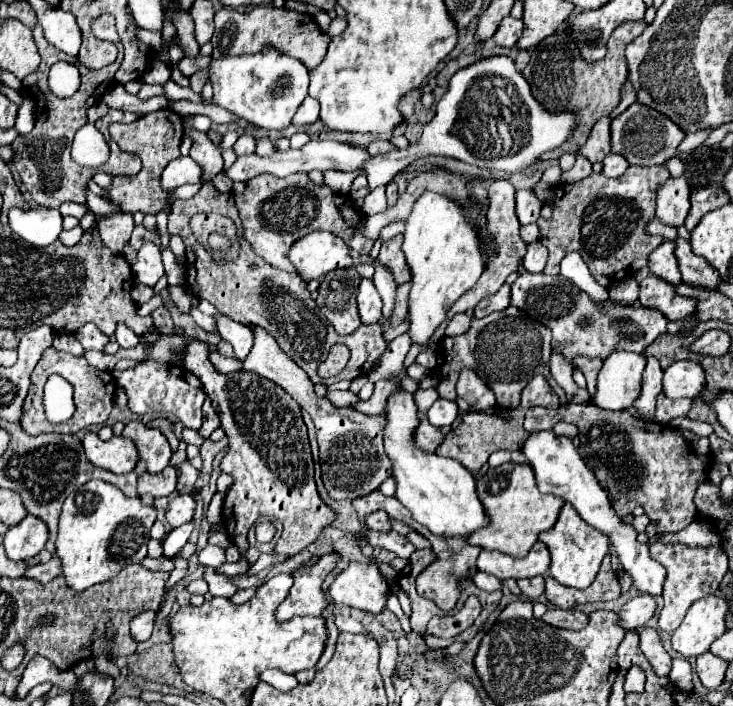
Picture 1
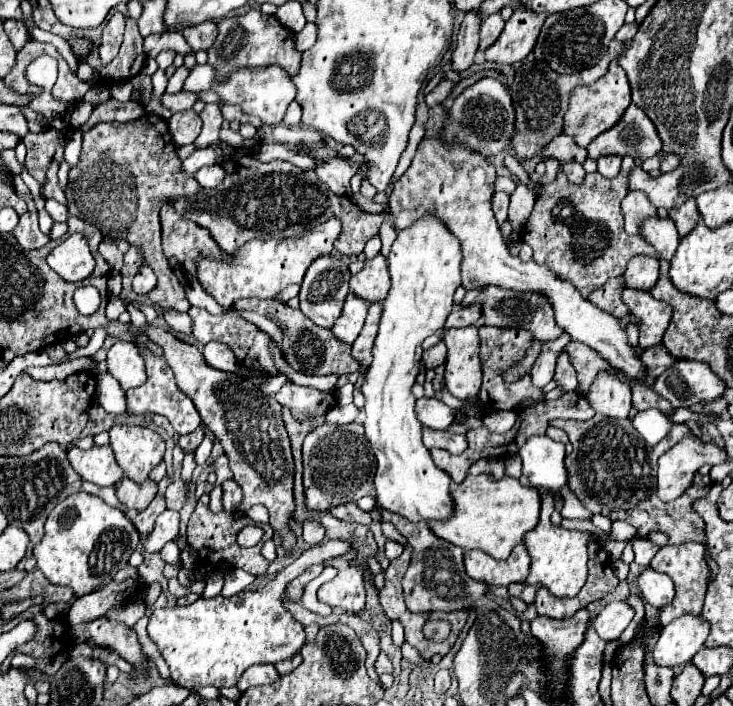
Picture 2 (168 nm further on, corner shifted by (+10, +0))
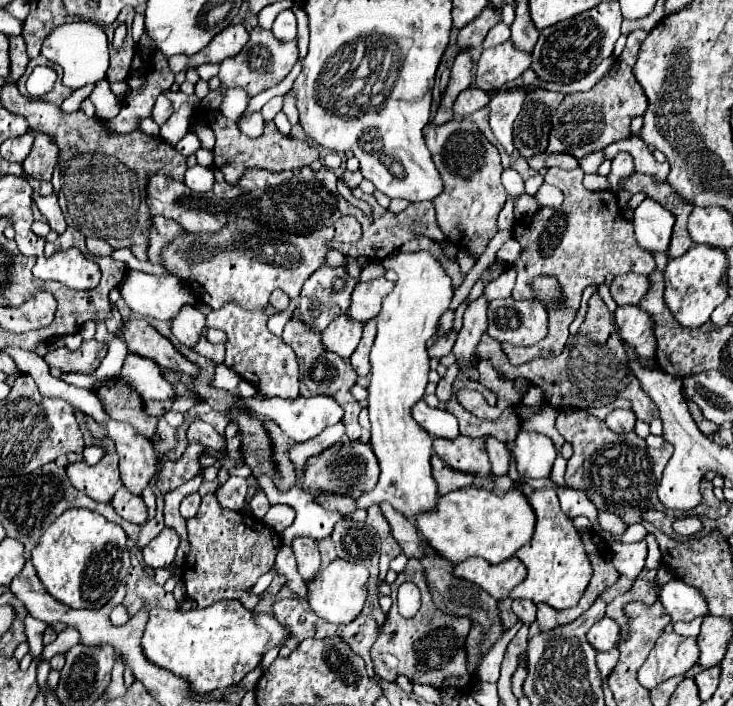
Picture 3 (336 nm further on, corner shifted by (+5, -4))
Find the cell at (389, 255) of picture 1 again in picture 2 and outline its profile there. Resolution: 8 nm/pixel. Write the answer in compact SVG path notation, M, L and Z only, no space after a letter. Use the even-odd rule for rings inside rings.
M378 254L368 260L356 276L350 278L350 292L368 304L382 302L390 290L390 274L386 270L386 258Z

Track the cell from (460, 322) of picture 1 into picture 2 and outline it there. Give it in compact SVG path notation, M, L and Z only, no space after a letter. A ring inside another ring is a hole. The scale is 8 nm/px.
M478 324L450 330L444 336L444 344L448 348L444 372L448 390L460 400L476 396L482 384L478 356Z

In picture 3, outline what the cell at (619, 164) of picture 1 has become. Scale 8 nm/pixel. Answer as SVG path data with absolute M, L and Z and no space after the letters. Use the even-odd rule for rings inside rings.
M619 152L613 160L611 160L611 172L609 172L609 190L617 192L617 182L619 178L623 176L629 176L633 174L635 168L633 168L633 158L629 152Z

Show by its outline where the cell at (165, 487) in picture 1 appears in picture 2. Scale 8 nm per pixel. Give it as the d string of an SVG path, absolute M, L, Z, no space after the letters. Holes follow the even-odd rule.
M122 478L122 482L116 488L118 500L126 508L134 508L138 512L142 512L152 502L152 498L156 496L156 492L158 492L158 486L152 480L146 480L142 484L136 484L130 478Z

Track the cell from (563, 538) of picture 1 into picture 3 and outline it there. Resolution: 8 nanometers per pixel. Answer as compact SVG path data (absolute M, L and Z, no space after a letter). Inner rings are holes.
M553 488L535 490L529 494L529 502L537 514L535 534L529 544L525 544L517 558L527 566L527 578L511 592L511 598L529 598L533 602L545 602L557 610L573 608L581 600L589 580L593 576L591 562L585 554L583 542L579 532L575 530L573 522L561 512L559 500Z

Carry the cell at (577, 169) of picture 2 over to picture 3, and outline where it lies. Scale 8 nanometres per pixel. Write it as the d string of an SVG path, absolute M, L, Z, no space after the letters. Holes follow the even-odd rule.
M587 174L583 178L583 186L587 186L587 190L605 190L609 188L609 180L601 174Z

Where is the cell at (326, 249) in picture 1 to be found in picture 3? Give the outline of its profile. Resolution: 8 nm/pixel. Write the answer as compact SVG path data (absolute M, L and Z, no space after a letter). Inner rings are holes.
M343 216L333 226L321 228L309 236L265 230L239 218L235 226L223 226L219 234L185 234L175 238L163 248L163 266L171 274L183 278L213 310L231 302L245 310L257 310L269 302L269 292L273 288L281 288L297 302L303 282L325 262L331 250L329 242L355 244L359 236L361 226L353 216Z

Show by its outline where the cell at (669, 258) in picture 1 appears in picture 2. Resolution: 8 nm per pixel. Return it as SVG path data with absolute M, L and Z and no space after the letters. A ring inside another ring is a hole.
M634 256L624 274L624 288L634 288L634 290L652 290L656 280L658 280L658 260L648 258L648 256Z

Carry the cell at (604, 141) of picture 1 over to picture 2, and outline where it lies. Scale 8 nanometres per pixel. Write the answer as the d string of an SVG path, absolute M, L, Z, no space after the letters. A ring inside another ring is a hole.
M556 136L550 144L546 144L542 148L542 154L540 154L542 160L548 160L548 158L554 158L558 160L560 164L566 164L566 162L584 162L586 160L586 150L576 146L576 142L568 136Z

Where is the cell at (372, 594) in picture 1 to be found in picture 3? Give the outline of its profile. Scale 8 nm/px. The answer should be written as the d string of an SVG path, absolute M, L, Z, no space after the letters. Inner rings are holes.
M337 558L319 572L319 578L315 578L315 582L307 584L309 586L309 606L313 608L317 616L321 616L327 622L347 624L361 614L361 608L367 600L367 578L369 578L369 572L365 566Z

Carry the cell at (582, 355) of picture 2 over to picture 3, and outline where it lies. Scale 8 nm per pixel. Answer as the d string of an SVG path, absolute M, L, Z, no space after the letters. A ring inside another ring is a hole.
M595 292L589 298L587 316L581 324L579 332L575 336L569 336L567 350L563 350L561 356L555 356L551 360L529 360L521 366L511 366L509 356L503 354L501 342L491 338L489 334L483 334L483 342L479 342L479 358L491 358L495 370L501 370L507 380L523 376L531 380L535 386L543 388L547 394L547 402L555 408L585 408L585 406L605 406L613 402L617 396L627 398L631 402L631 408L637 416L637 420L651 422L659 416L657 406L643 394L639 380L635 374L631 374L627 366L627 354L623 350L621 338L611 324L611 314L601 300L601 296Z

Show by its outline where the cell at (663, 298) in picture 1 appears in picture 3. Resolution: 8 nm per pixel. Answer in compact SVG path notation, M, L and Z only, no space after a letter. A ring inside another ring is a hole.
M619 306L615 312L615 324L619 328L621 338L635 346L641 358L653 358L657 350L655 338L655 320L649 312L641 310L641 306Z

